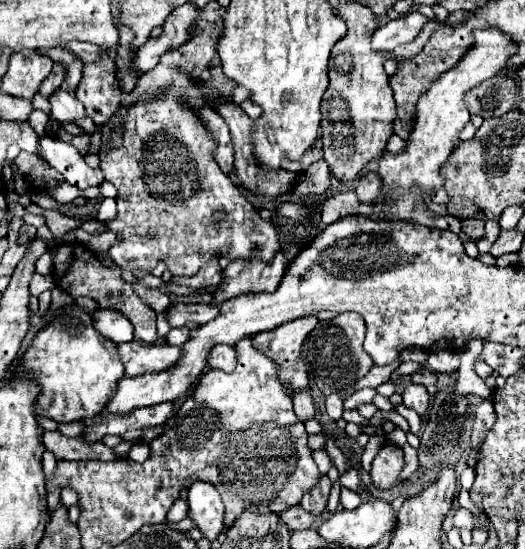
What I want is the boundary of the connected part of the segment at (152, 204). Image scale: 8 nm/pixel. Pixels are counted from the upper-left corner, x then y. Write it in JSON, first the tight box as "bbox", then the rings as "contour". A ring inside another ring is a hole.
{"bbox":[100,88,282,276],"contour":[[[158,88],[146,92],[146,96],[128,106],[124,116],[112,116],[102,126],[104,146],[100,150],[100,168],[104,178],[112,182],[118,190],[118,214],[114,220],[104,222],[104,232],[112,230],[122,236],[122,240],[108,248],[110,258],[126,268],[140,268],[150,272],[156,262],[164,262],[174,276],[194,276],[212,256],[228,256],[230,260],[250,256],[260,256],[262,260],[272,260],[274,252],[282,248],[278,234],[270,222],[264,222],[258,210],[242,196],[240,188],[232,178],[222,172],[214,160],[214,150],[218,146],[212,130],[200,120],[198,112],[188,112],[180,100],[176,100],[176,88]],[[114,134],[120,134],[122,144],[112,146]],[[214,212],[226,212],[220,224],[212,224]]]}

